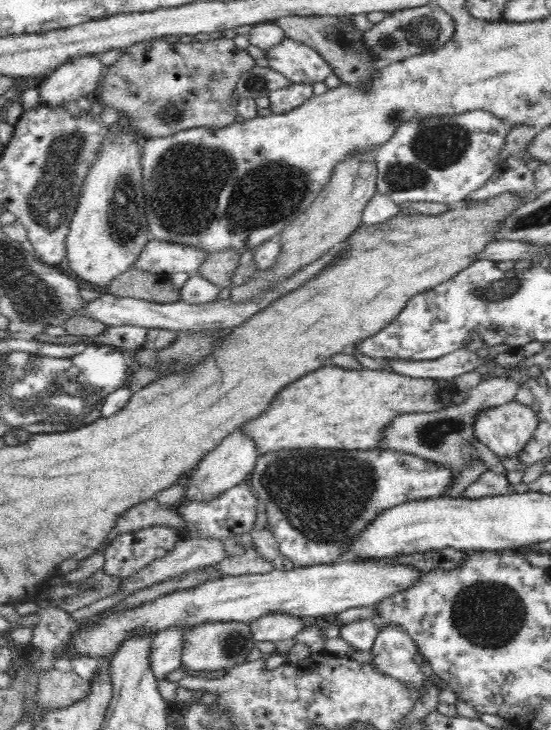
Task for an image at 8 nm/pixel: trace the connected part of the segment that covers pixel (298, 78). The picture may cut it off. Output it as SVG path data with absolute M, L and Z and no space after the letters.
M288 37L270 46L265 56L269 61L269 68L282 73L294 84L314 85L324 82L333 73L318 51Z

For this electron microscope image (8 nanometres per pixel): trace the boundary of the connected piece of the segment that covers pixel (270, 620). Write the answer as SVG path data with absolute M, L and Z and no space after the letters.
M264 614L258 620L252 620L251 628L255 642L278 642L296 638L299 632L306 628L300 616L290 616L289 614Z

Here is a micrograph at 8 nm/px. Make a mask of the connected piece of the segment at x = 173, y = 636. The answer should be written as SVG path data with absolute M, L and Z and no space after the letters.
M172 626L160 630L151 642L150 666L157 681L164 680L170 672L180 668L183 636L190 629L189 626Z

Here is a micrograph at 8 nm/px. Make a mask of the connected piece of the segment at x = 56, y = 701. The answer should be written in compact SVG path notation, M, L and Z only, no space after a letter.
M52 669L39 676L36 699L46 710L66 708L90 694L90 681L74 671Z

